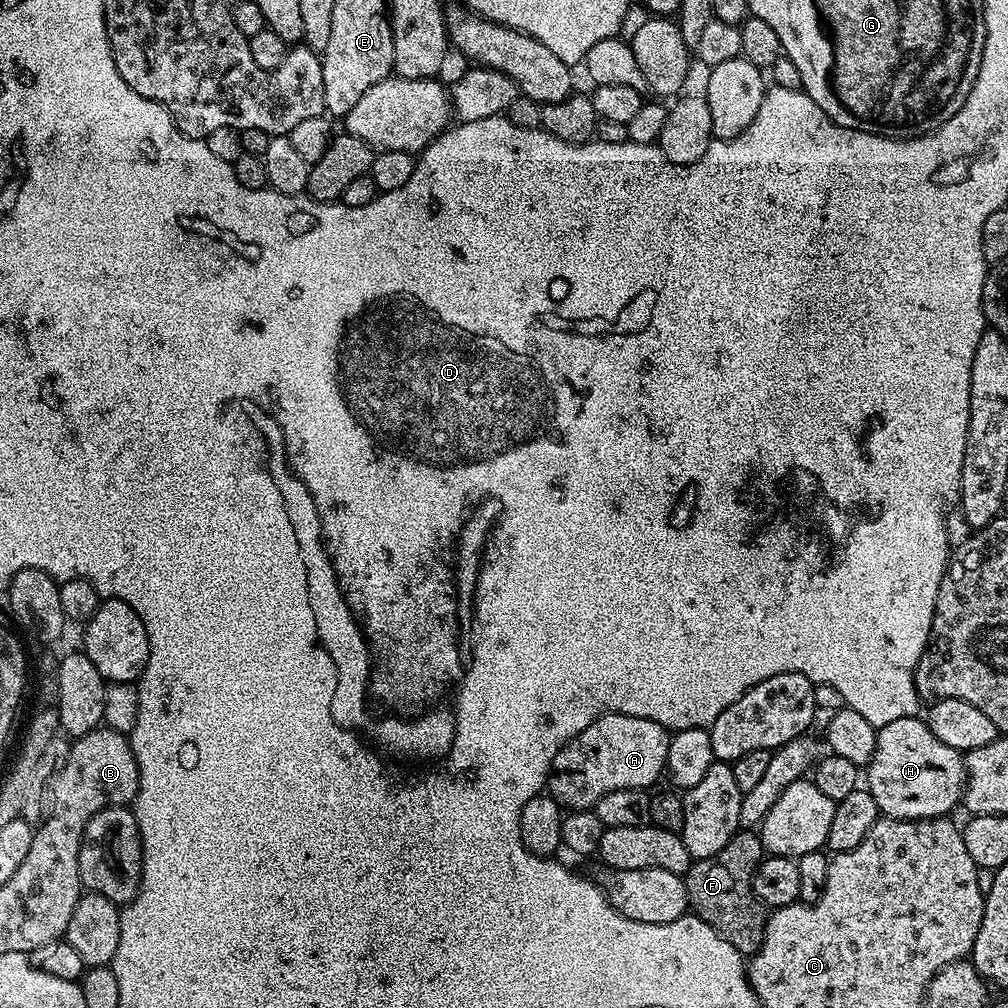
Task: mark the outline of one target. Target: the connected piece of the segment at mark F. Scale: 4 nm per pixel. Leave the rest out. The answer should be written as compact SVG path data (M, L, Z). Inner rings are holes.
M741 830L718 854L710 854L710 858L695 861L684 876L684 885L688 891L688 907L700 920L704 920L718 935L726 938L730 946L734 946L740 955L748 958L757 952L764 937L766 909L752 889L752 876L756 872L757 863L764 859L766 853L759 835L752 830Z

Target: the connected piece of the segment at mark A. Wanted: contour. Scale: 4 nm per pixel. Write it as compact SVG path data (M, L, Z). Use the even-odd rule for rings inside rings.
M608 712L600 716L586 730L582 730L570 743L561 750L552 763L552 773L548 775L547 795L553 796L564 810L595 809L598 798L602 794L610 794L610 790L626 790L627 788L651 789L656 779L665 775L666 754L670 733L658 722L650 722L646 718L634 718L621 712Z

